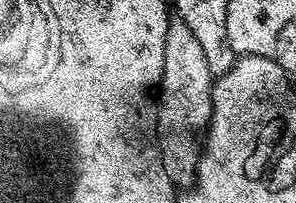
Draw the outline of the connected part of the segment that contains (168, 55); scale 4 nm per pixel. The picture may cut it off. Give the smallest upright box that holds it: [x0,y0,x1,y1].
[159,18,212,182]

